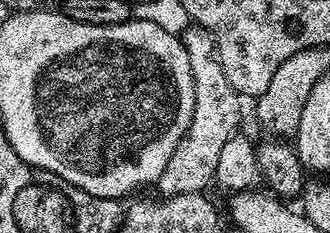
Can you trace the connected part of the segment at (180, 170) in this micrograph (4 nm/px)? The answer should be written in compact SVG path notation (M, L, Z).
M192 23L182 40L186 47L186 56L190 59L190 75L194 77L194 115L184 137L170 155L166 171L162 171L158 182L159 191L165 197L204 193L207 185L213 184L218 167L218 154L222 151L226 139L237 136L240 125L240 104L242 98L230 87L226 75L222 72L222 63L218 59L216 40L210 31L201 25Z

